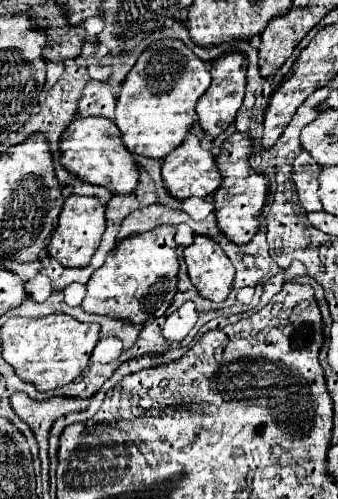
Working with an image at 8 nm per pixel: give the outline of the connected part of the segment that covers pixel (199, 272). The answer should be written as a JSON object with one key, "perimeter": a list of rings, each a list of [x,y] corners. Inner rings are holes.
{"perimeter":[[[198,235],[190,247],[184,249],[188,275],[198,293],[210,301],[226,301],[234,281],[234,265],[224,255],[222,247],[210,237]]]}

